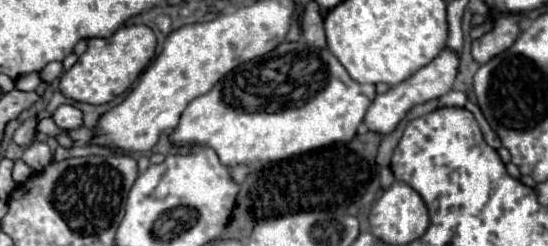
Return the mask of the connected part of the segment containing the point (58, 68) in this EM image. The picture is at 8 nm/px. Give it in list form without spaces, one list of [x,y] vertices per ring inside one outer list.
[[[52,61],[52,63],[48,63],[48,65],[40,71],[42,81],[48,83],[48,85],[50,85],[50,83],[60,75],[60,73],[62,73],[62,63],[60,63],[60,61]]]

